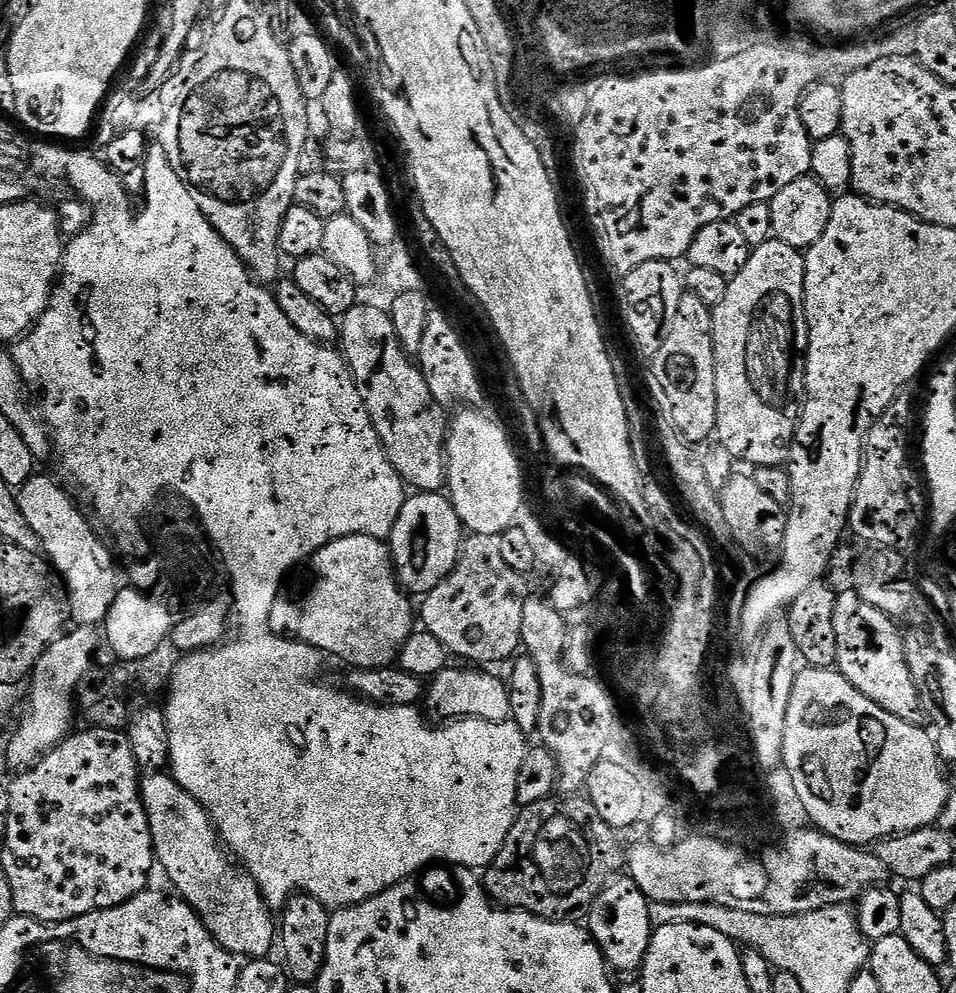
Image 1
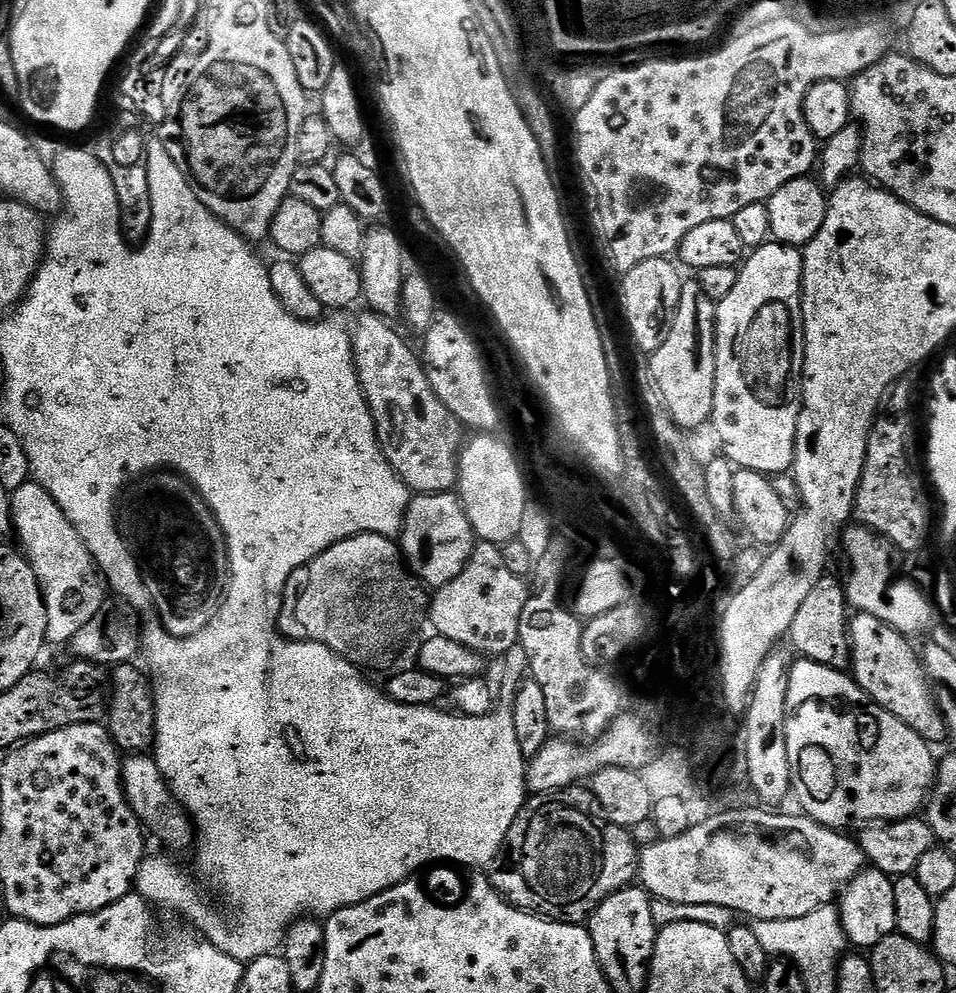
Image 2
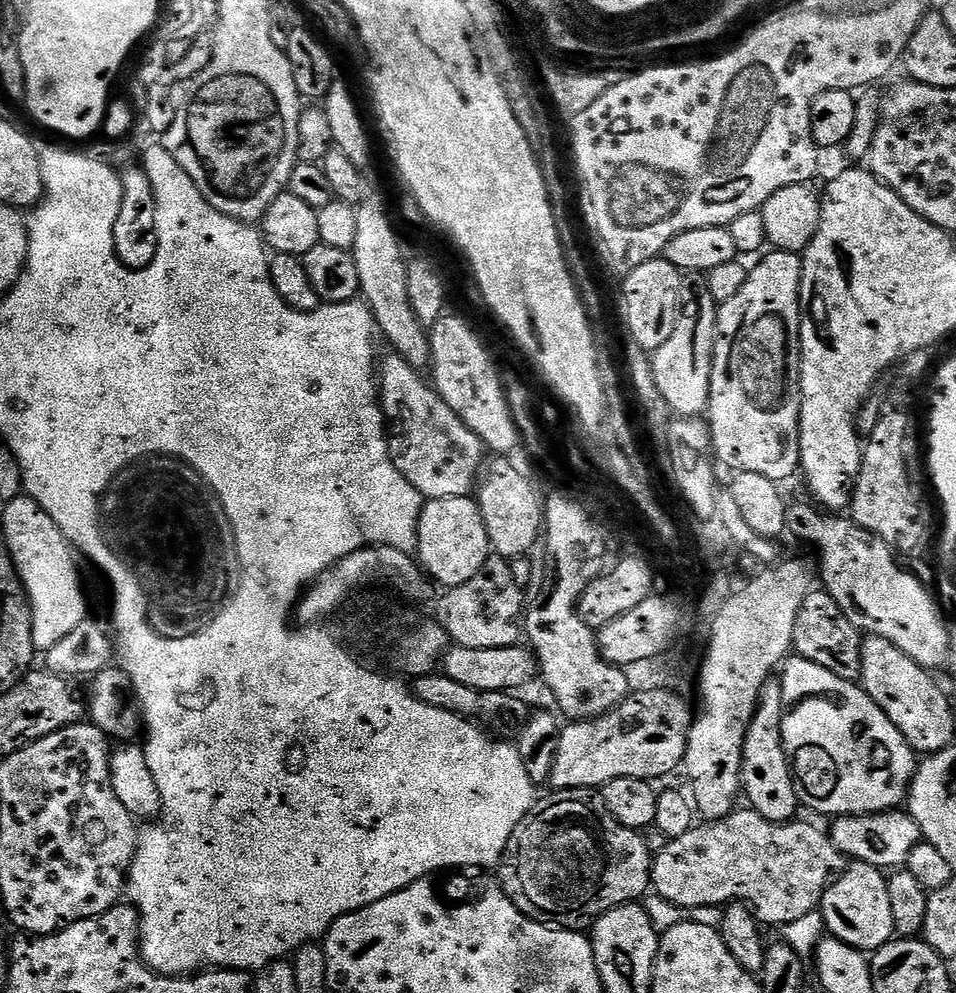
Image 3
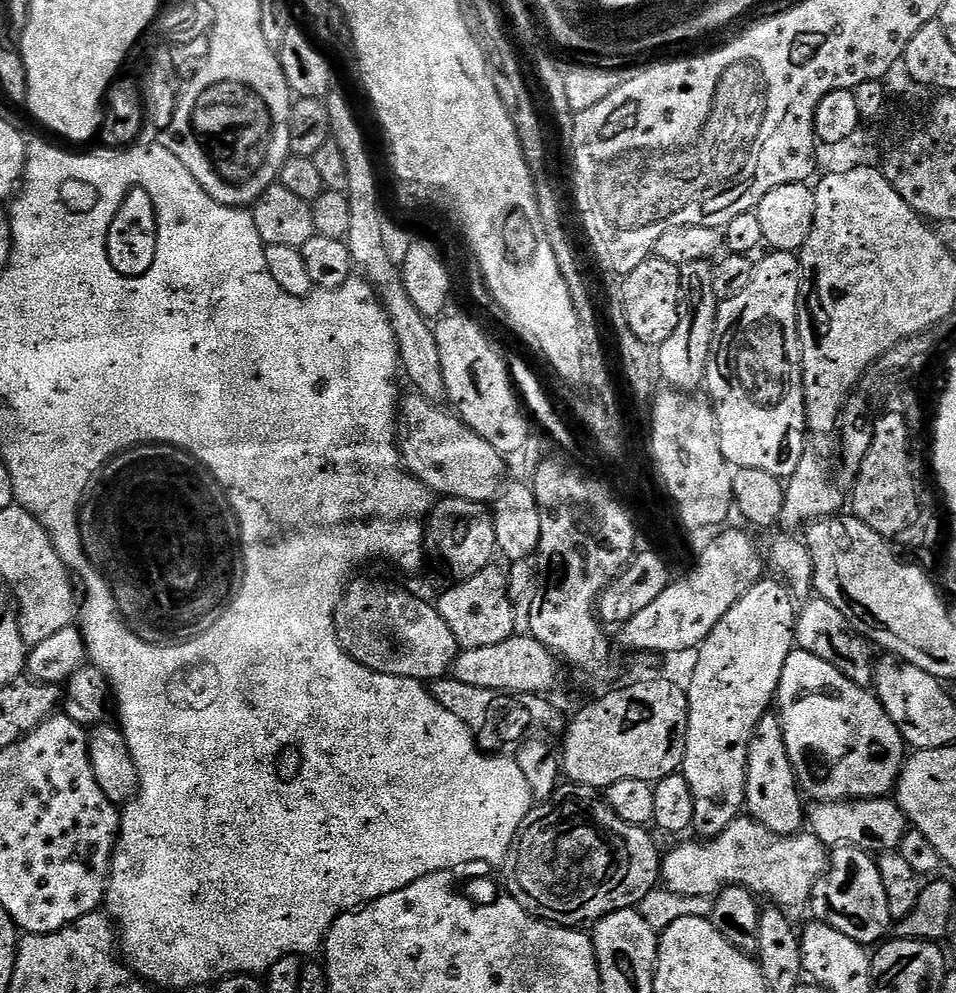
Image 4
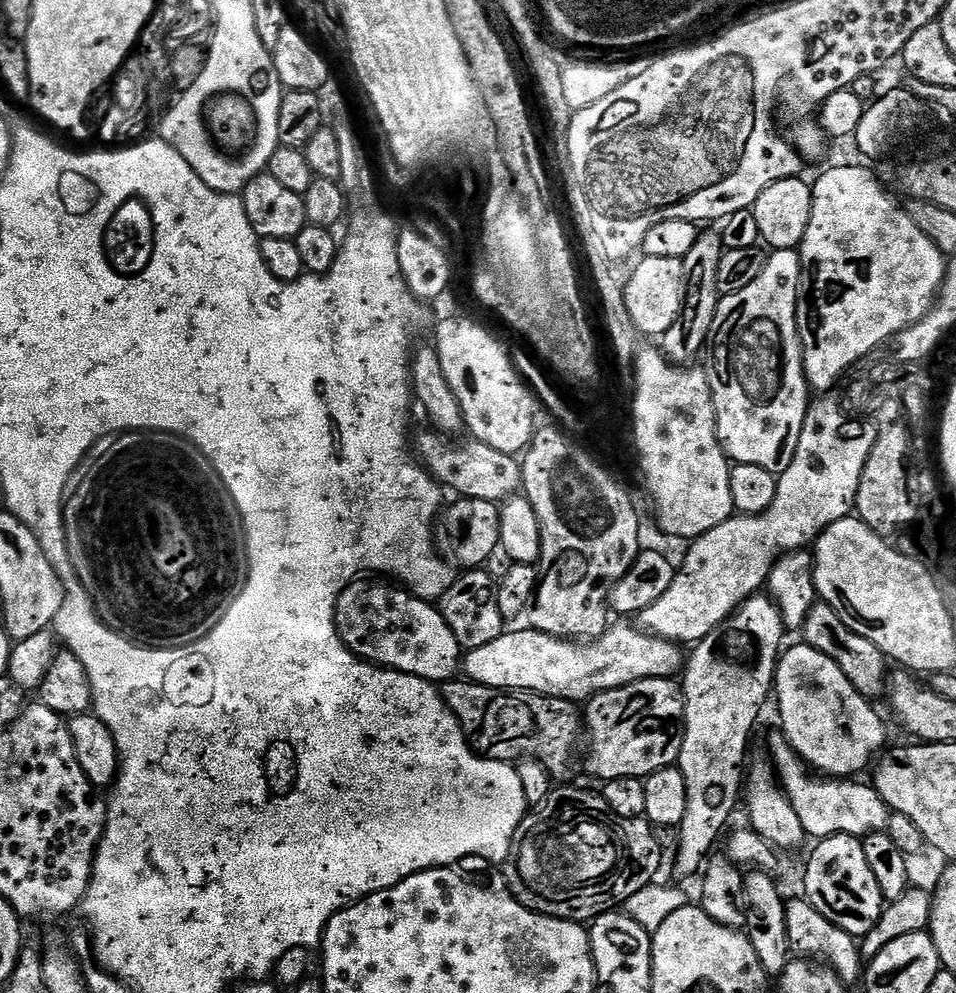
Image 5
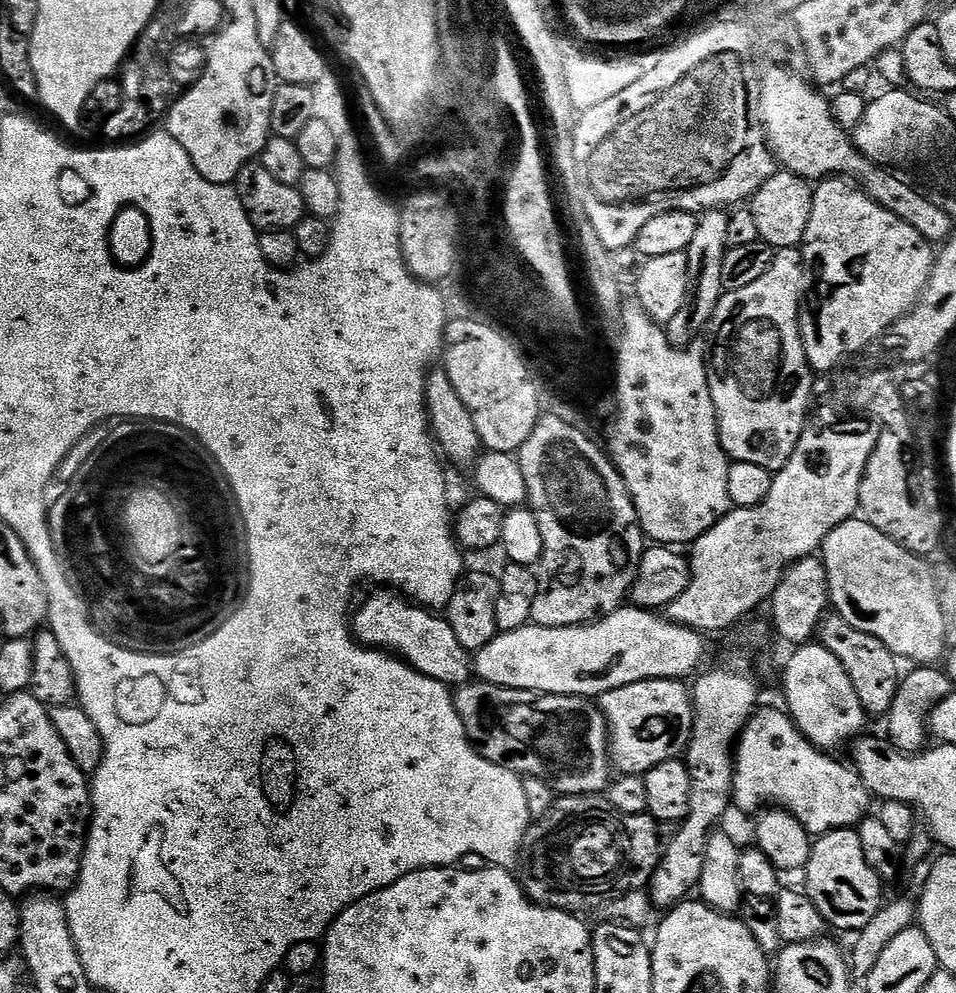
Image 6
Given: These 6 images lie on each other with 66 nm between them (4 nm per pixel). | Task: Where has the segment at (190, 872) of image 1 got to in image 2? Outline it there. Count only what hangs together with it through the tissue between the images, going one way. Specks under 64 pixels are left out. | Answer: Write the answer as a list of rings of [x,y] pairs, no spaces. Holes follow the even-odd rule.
[[[132,754],[123,761],[122,779],[134,814],[149,833],[152,832],[173,853],[184,852],[194,844],[194,825],[184,807],[178,802],[172,788],[158,770],[155,759],[148,754]]]

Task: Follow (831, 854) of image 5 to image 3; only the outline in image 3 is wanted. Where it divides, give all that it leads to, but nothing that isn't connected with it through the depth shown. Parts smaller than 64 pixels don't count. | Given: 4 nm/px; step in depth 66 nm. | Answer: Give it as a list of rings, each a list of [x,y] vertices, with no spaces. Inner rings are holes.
[[[851,861],[825,888],[818,905],[829,935],[863,952],[873,952],[895,935],[890,892],[885,873],[869,863]]]

